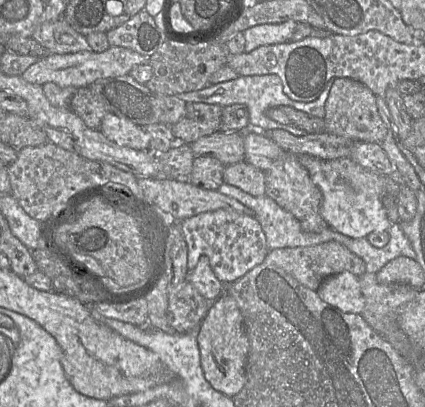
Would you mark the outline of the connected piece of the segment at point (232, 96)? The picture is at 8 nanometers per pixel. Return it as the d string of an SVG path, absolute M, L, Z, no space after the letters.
M254 75L254 76L239 76L236 79L225 81L216 84L210 84L200 90L188 91L176 94L186 103L201 102L207 104L217 104L226 107L233 104L244 104L249 111L249 124L251 129L255 131L272 131L284 130L294 136L303 136L308 134L304 129L282 124L270 119L266 112L270 108L279 106L289 106L298 111L305 112L309 115L318 118L325 118L325 105L329 97L330 89L334 83L334 79L330 79L321 92L319 97L312 102L300 102L290 99L284 92L283 83L278 75Z

